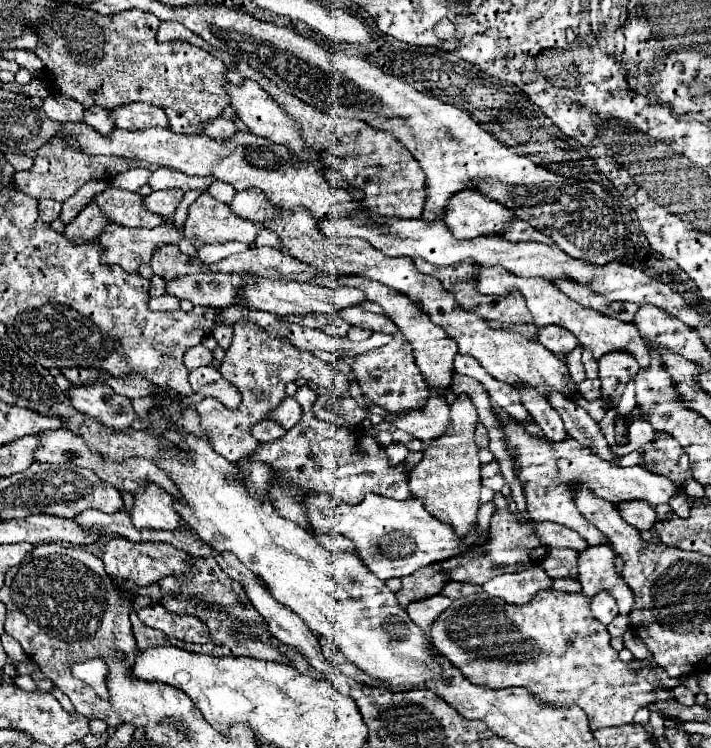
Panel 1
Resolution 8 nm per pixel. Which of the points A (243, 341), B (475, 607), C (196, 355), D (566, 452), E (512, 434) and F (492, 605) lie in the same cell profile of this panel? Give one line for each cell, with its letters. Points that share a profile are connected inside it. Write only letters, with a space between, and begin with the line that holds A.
A
B F
C
D E

